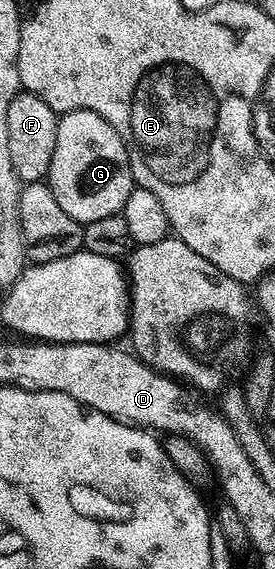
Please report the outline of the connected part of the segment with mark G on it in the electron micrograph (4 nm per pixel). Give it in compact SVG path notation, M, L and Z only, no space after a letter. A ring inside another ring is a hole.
M90 110L65 112L56 125L58 138L54 138L54 158L46 183L54 198L58 198L58 206L82 225L98 222L98 218L110 218L115 212L123 213L134 181L130 158L118 130Z

